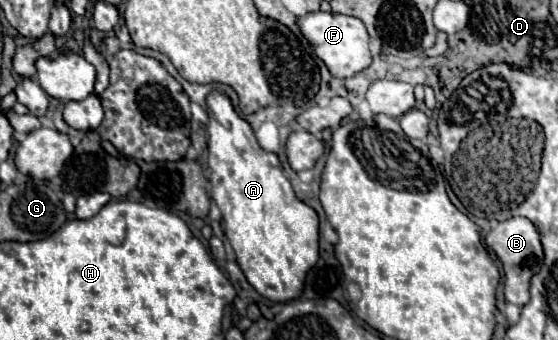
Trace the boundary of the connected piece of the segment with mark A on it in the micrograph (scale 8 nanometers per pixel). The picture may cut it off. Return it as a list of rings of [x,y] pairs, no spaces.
[[[215,89],[207,95],[207,165],[209,165],[209,181],[217,207],[223,215],[225,235],[235,251],[237,263],[245,273],[247,281],[269,301],[291,301],[301,295],[301,285],[305,281],[305,273],[319,259],[319,219],[317,213],[307,207],[303,201],[297,201],[289,179],[281,171],[281,161],[275,153],[265,151],[253,127],[237,115],[231,105],[229,95]]]

